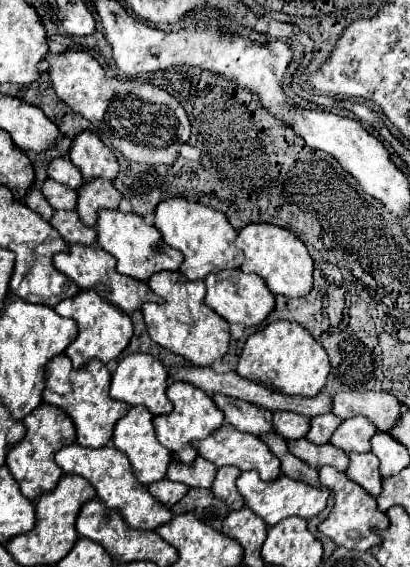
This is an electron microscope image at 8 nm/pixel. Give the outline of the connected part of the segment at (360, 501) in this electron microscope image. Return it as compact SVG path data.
M333 466L319 468L319 482L327 486L335 494L335 504L329 516L317 526L321 534L329 536L337 546L343 548L357 548L357 550L369 550L371 546L379 544L377 530L385 530L389 526L389 518L385 512L377 510L375 498L367 494L359 484L351 482L343 472L339 472Z

